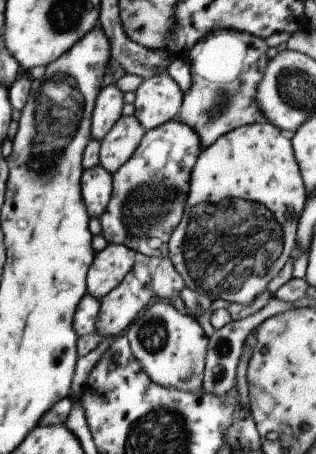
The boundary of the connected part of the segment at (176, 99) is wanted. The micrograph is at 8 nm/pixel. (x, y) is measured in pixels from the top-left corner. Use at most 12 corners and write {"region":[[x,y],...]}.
{"region":[[167,71],[135,92],[146,131],[180,113],[184,92]]}

